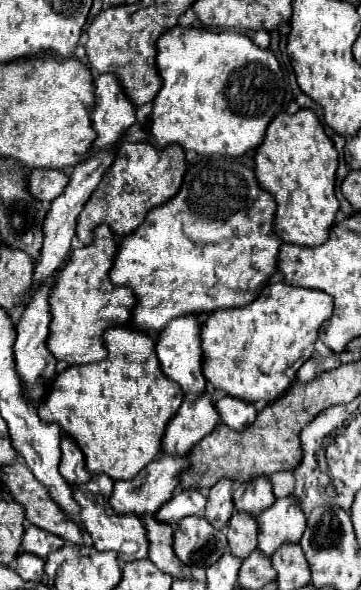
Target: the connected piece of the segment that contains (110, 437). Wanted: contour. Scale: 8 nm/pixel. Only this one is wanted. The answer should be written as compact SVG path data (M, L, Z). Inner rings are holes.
M115 326L105 332L105 346L109 356L103 362L69 366L53 384L51 394L39 406L39 416L45 422L61 426L63 434L71 436L85 454L89 474L107 474L111 480L131 480L145 464L153 462L161 450L161 438L169 420L183 402L183 390L177 382L161 372L155 354L155 340L133 326Z

